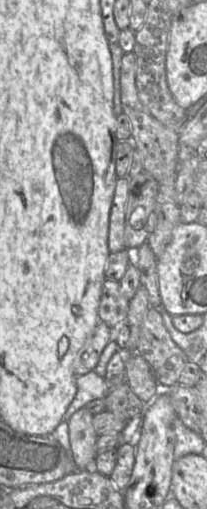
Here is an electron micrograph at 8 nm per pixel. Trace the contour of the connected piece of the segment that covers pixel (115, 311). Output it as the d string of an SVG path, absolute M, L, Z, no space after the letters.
M105 279L98 308L99 322L111 329L126 323L129 301L121 293L119 281Z

